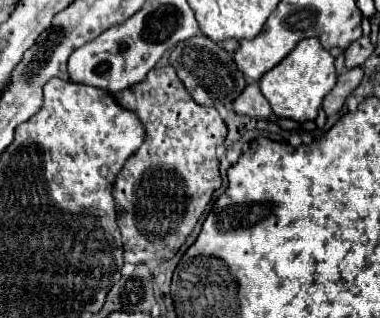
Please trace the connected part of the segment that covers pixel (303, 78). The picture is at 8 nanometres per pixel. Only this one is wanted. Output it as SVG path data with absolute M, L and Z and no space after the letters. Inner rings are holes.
M304 38L298 46L260 80L260 90L272 106L272 112L280 118L292 118L298 122L316 120L324 96L336 84L334 56L322 48L318 38Z

